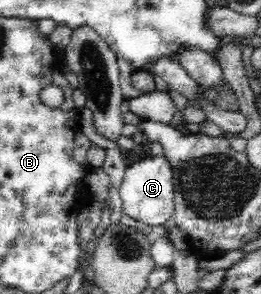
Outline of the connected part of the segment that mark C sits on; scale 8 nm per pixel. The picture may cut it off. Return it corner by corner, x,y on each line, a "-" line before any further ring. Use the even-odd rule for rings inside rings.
164,155
145,157
125,170
118,187
122,199
122,212
142,224
154,227
157,232
162,231
175,209
173,187
172,167
166,157

